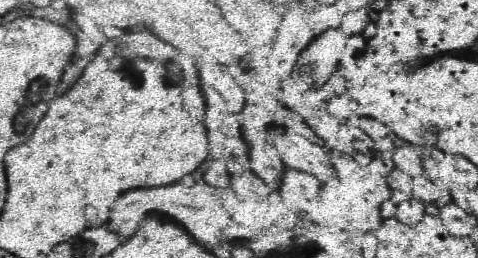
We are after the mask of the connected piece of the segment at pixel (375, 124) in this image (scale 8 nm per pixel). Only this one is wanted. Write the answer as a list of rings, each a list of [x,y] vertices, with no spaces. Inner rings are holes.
[[[369,116],[359,118],[359,128],[363,128],[363,132],[367,132],[367,136],[371,136],[373,140],[379,140],[389,134],[389,128],[385,124],[379,124],[379,120],[371,120]]]

